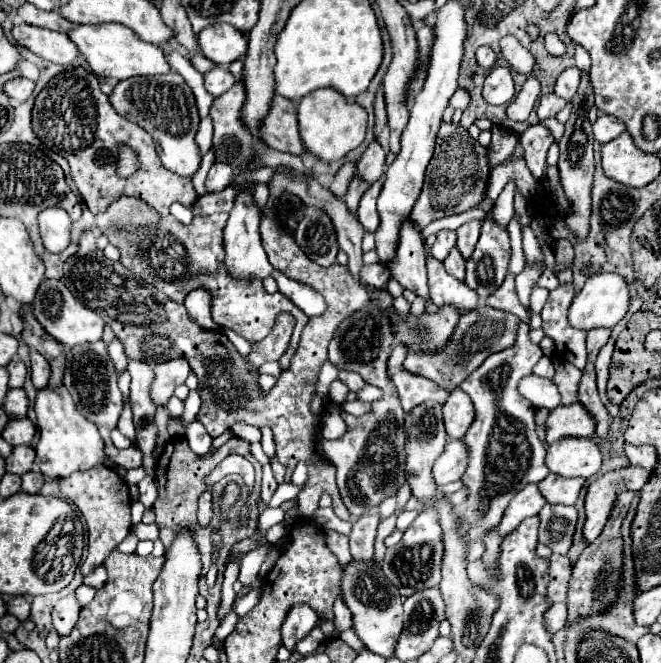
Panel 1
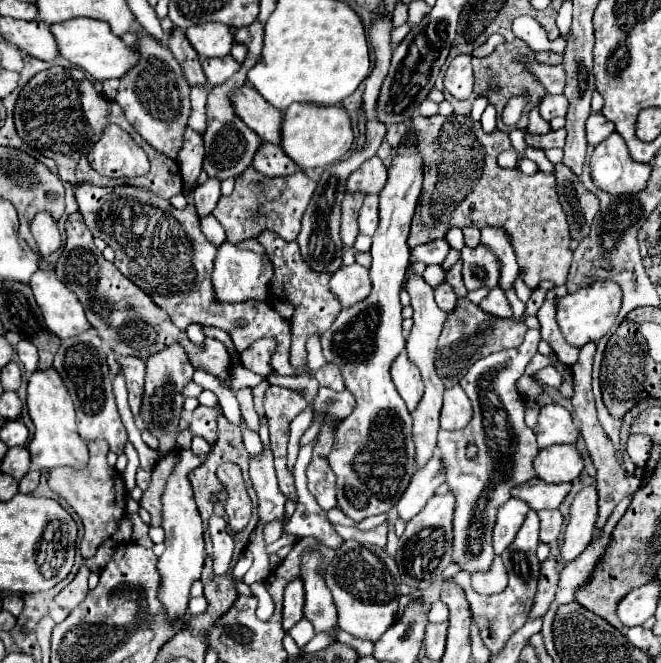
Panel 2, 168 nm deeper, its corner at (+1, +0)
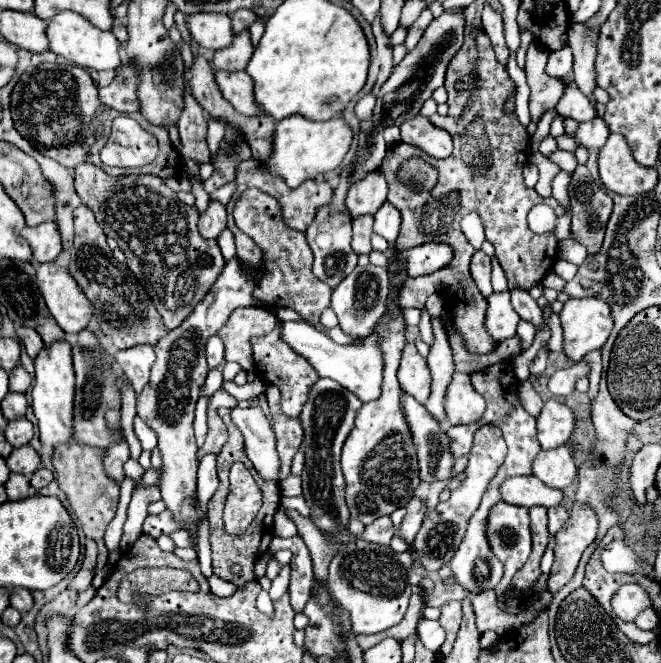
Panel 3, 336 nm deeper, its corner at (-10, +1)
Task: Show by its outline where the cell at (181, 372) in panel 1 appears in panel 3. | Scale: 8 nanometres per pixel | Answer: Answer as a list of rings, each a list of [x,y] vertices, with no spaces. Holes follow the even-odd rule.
[[[234,258],[226,262],[222,274],[210,288],[208,296],[204,296],[192,314],[176,328],[170,330],[164,338],[154,344],[156,362],[150,370],[150,380],[144,390],[138,394],[136,410],[138,416],[158,434],[158,450],[162,456],[162,478],[160,478],[160,492],[162,500],[166,502],[168,510],[174,514],[178,522],[188,520],[192,524],[190,532],[196,526],[196,442],[194,442],[194,406],[200,396],[200,388],[208,374],[208,364],[204,356],[206,342],[212,335],[217,335],[218,330],[226,324],[228,316],[238,307],[250,305],[260,306],[252,292],[261,279],[262,274],[245,277],[245,272],[240,268],[240,262]]]

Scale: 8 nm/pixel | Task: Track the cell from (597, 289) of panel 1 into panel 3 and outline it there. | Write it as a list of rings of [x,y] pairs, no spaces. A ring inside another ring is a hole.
[[[570,298],[560,312],[560,324],[564,332],[564,356],[570,362],[578,362],[588,352],[600,350],[612,332],[608,304],[596,298]]]

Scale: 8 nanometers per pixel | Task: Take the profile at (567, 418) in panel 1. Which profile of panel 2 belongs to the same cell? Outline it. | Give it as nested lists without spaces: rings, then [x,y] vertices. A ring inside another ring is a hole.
[[[555,403],[541,407],[535,435],[539,449],[545,449],[555,443],[575,443],[581,437],[579,429],[573,423],[571,413]]]

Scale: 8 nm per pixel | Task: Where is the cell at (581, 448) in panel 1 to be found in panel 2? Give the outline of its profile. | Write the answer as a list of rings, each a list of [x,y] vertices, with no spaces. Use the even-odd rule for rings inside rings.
[[[557,443],[541,449],[537,459],[533,461],[533,467],[543,481],[551,483],[573,481],[583,471],[583,455],[577,445]]]

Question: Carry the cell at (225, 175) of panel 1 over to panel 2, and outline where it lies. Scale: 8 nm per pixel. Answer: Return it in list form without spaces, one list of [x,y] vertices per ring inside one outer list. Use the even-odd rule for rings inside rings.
[[[209,177],[203,185],[199,185],[199,187],[193,191],[193,203],[195,203],[195,207],[197,207],[199,217],[209,215],[209,213],[215,209],[219,197],[221,197],[221,179]]]

